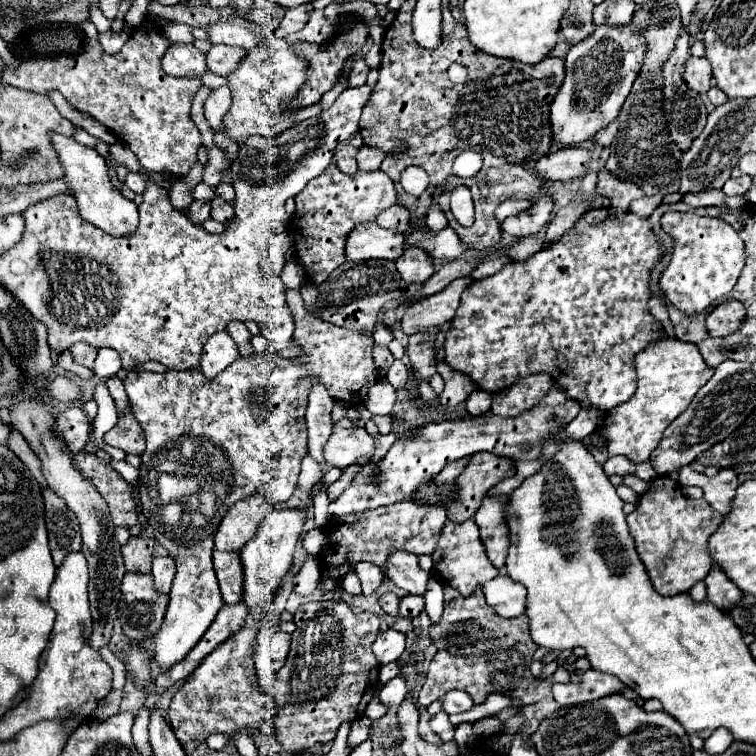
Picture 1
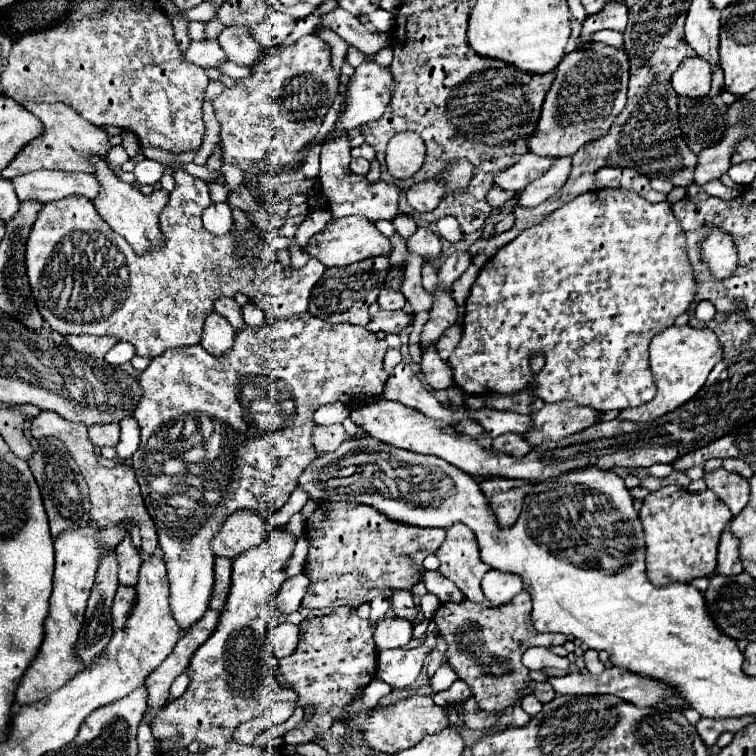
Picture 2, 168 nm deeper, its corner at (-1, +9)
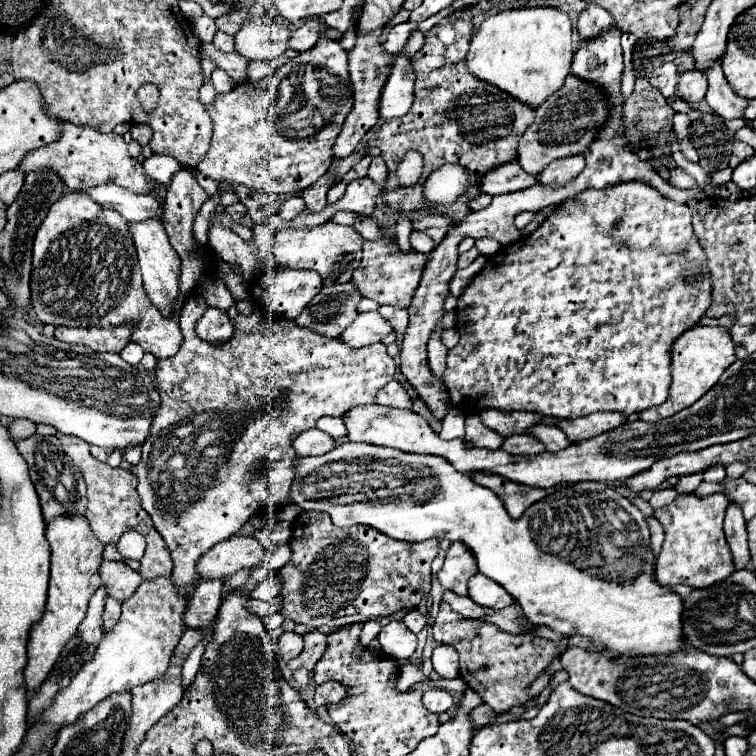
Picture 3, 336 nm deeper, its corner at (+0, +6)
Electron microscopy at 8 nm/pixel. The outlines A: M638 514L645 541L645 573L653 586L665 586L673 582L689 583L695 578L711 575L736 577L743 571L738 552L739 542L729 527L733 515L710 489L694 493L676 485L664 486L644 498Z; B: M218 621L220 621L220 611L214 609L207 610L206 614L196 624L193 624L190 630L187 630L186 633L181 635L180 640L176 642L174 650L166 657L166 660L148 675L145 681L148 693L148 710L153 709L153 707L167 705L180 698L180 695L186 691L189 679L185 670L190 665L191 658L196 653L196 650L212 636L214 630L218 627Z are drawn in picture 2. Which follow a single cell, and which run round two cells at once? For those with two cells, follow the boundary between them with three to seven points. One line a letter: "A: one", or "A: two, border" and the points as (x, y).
A: two, border (728, 527), (720, 534), (717, 545), (715, 574)
B: two, border (184, 672), (180, 673), (170, 684), (167, 703)

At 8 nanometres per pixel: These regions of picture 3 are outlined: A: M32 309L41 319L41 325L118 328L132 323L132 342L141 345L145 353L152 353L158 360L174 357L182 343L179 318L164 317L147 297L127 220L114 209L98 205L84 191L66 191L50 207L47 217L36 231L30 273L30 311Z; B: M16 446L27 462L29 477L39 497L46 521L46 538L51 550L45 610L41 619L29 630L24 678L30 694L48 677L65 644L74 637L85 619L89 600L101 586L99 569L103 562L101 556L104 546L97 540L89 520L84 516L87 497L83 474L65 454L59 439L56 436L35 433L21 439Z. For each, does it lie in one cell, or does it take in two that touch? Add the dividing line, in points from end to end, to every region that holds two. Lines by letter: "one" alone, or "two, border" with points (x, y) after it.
A: one
B: two, border (83, 516), (57, 515), (46, 522)

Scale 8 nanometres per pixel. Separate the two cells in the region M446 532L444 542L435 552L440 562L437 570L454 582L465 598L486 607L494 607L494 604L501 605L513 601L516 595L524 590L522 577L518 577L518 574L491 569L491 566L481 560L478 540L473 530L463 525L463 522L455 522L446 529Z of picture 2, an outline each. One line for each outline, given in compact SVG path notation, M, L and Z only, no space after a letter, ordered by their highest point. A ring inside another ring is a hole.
M455 522L452 526L446 529L447 535L436 549L435 555L440 562L440 567L437 568L442 575L446 575L451 582L456 584L456 587L461 590L465 598L468 598L471 602L477 602L483 604L486 607L494 607L494 603L490 603L481 590L481 581L491 569L491 566L486 565L484 561L481 560L480 549L478 545L478 540L473 533L473 530L468 528L468 526L463 525L463 522Z
M490 569L482 578L481 590L490 603L501 605L513 601L524 590L524 586L518 574Z

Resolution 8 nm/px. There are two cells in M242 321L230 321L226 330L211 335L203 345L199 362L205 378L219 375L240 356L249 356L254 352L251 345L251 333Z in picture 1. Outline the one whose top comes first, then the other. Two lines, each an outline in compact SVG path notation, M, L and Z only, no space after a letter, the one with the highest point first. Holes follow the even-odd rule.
M230 321L227 324L226 330L230 337L237 344L237 350L240 356L249 356L254 352L253 346L251 345L251 333L242 321Z
M227 330L211 335L203 345L199 362L205 378L210 379L219 375L240 357L237 344Z

